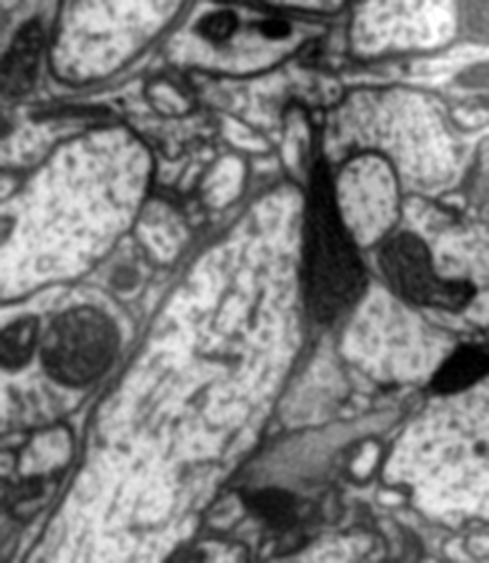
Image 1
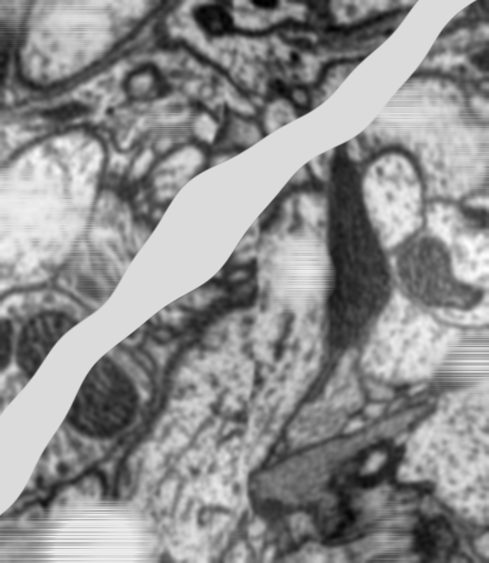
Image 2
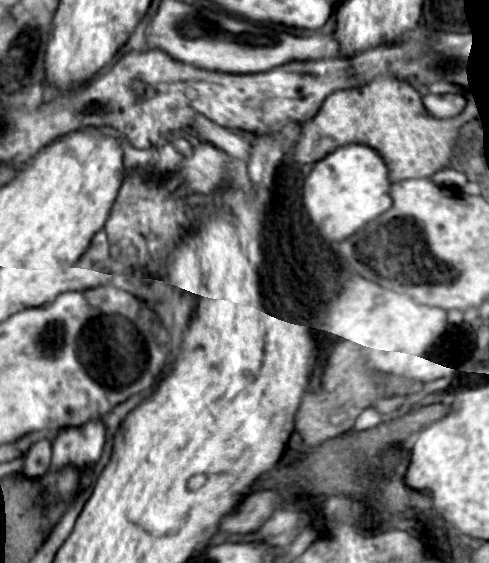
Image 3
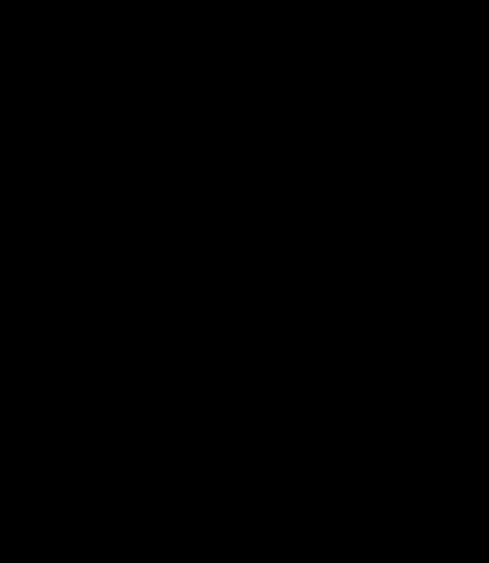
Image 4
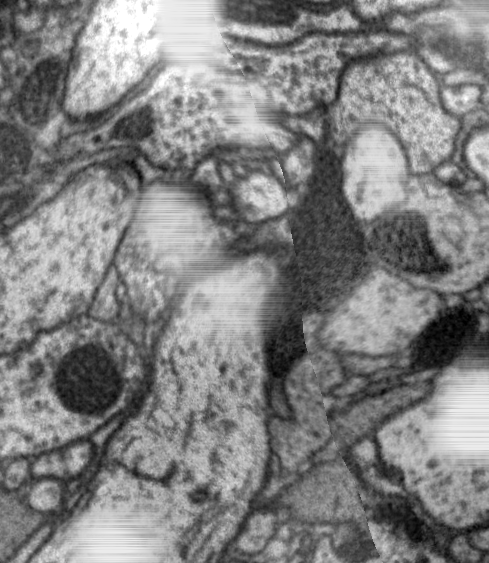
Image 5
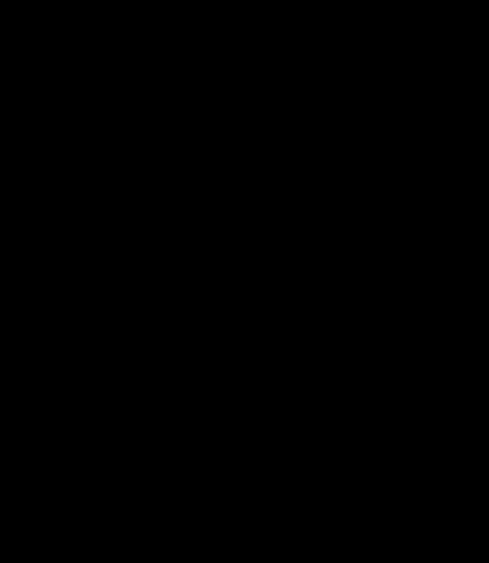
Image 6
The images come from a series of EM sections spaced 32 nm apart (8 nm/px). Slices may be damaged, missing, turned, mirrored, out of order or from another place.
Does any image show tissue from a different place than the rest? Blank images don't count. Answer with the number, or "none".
none

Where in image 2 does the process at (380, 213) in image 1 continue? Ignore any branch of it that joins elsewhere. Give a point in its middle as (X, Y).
(391, 195)

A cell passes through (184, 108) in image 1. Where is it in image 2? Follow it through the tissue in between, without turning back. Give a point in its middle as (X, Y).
(142, 83)

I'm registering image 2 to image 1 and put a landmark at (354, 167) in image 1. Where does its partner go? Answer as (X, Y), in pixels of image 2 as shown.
(377, 167)

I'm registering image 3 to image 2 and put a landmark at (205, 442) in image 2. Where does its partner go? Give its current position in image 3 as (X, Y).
(206, 406)

